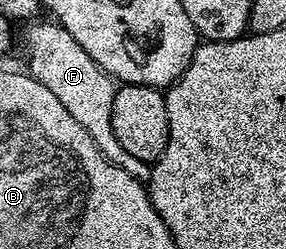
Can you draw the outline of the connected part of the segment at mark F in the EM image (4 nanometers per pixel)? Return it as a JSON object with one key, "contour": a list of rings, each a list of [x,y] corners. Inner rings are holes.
{"contour":[[[30,24],[30,29],[25,33],[25,41],[29,44],[29,76],[42,81],[58,97],[59,103],[63,103],[63,107],[71,111],[71,115],[85,128],[87,135],[95,139],[95,147],[103,151],[108,161],[115,163],[115,167],[123,167],[123,171],[127,171],[127,175],[131,175],[136,181],[148,182],[150,162],[135,159],[135,155],[123,151],[119,139],[115,139],[115,131],[111,131],[111,103],[118,90],[114,78],[103,72],[99,63],[95,63],[95,59],[91,59],[91,55],[87,55],[87,51],[83,51],[83,47],[75,43],[75,39],[71,39],[63,26],[48,24]]]}

